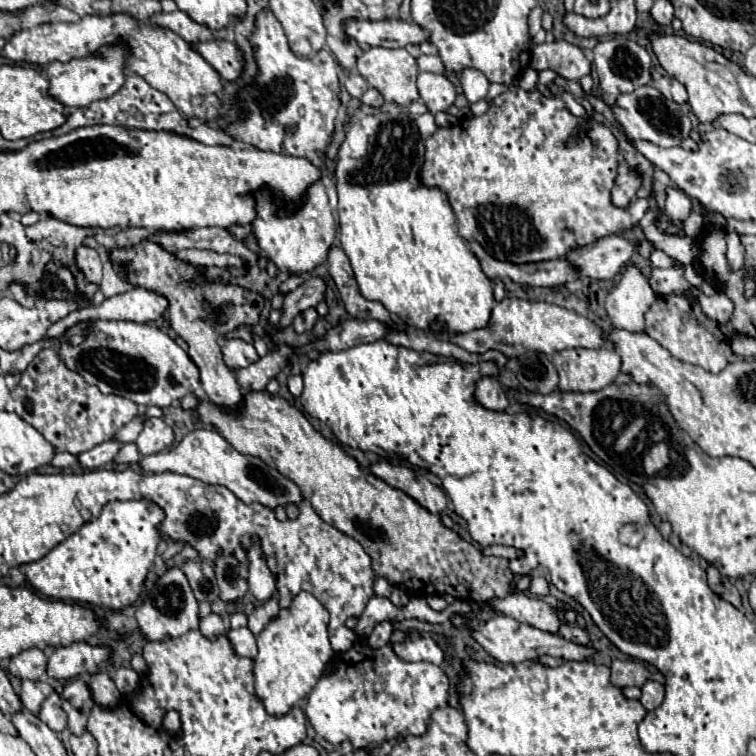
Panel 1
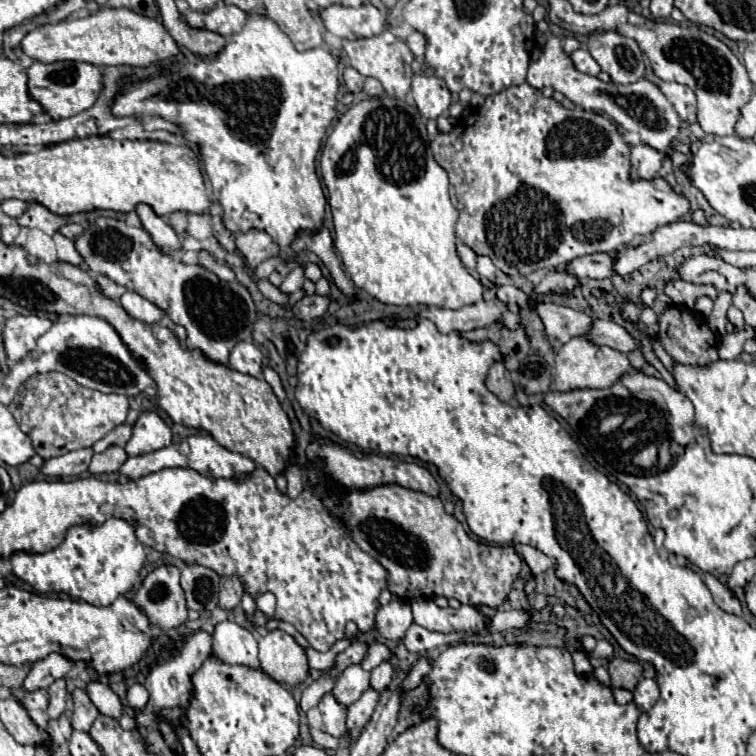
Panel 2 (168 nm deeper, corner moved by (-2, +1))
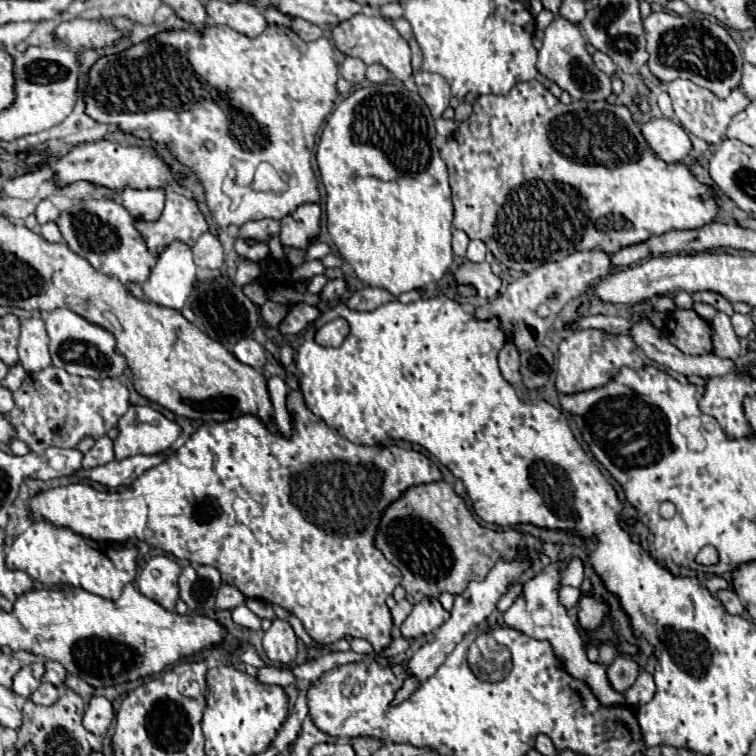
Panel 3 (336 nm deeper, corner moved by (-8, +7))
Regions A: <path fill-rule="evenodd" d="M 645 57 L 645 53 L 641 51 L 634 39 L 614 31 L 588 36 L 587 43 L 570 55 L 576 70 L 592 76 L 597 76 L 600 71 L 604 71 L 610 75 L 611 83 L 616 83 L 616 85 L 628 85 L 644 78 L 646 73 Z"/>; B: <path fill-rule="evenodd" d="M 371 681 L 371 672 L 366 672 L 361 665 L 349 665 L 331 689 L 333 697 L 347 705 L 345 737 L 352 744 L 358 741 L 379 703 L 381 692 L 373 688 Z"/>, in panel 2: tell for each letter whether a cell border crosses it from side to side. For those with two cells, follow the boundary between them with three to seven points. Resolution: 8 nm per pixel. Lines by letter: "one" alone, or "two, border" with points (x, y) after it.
A: two, border (583, 47), (593, 58), (601, 70)
B: two, border (371, 684), (356, 700), (347, 706)

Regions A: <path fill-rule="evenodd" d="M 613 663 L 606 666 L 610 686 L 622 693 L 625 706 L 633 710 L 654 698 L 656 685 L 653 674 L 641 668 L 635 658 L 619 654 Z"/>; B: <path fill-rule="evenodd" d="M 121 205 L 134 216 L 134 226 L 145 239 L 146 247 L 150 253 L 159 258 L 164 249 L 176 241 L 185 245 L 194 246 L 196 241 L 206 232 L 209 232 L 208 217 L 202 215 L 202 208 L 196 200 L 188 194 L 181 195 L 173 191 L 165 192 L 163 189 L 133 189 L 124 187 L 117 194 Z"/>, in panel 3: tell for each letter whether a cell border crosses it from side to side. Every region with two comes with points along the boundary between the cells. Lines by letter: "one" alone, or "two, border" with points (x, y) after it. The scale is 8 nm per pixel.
A: two, border (641, 668), (633, 683), (622, 693)
B: two, border (165, 192), (161, 213), (156, 218), (153, 220), (140, 217), (135, 218)

